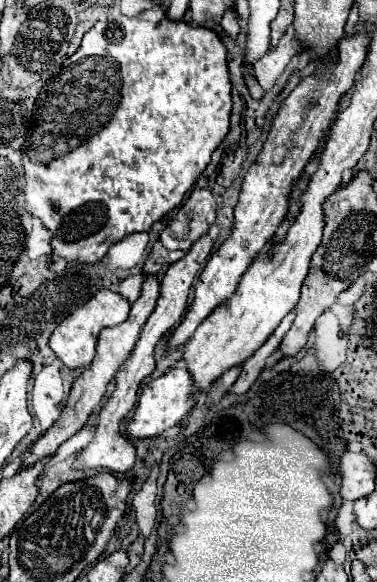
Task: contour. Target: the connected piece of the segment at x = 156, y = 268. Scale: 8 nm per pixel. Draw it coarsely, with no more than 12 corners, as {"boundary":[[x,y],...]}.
{"boundary":[[154,243],[142,273],[162,279],[184,251],[166,251]]}

